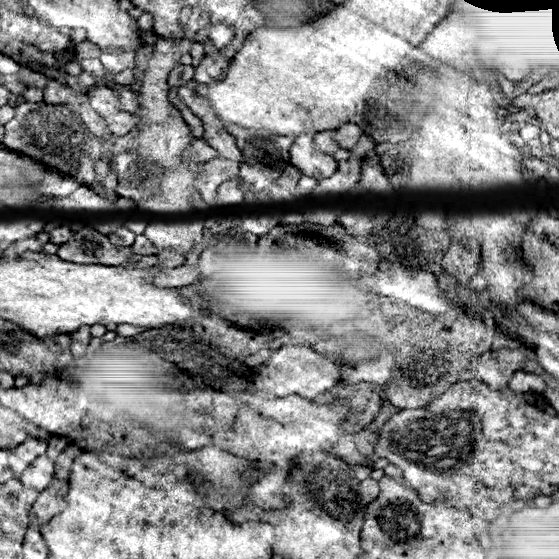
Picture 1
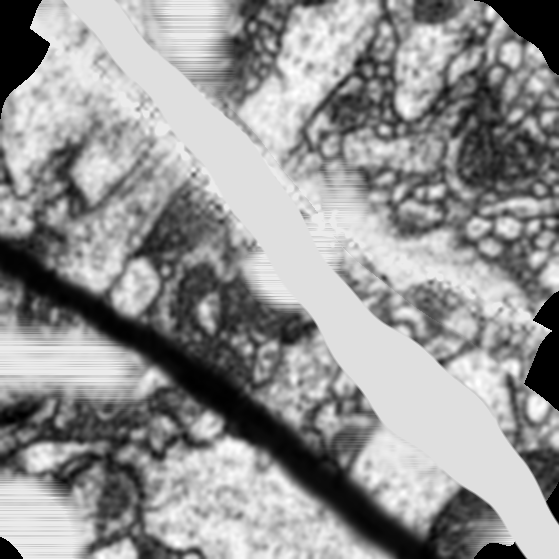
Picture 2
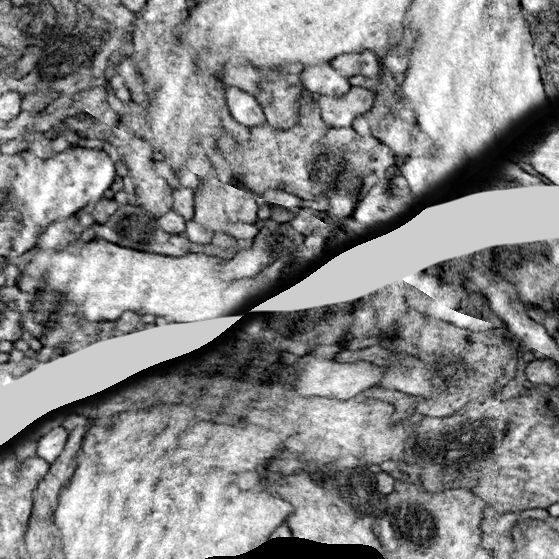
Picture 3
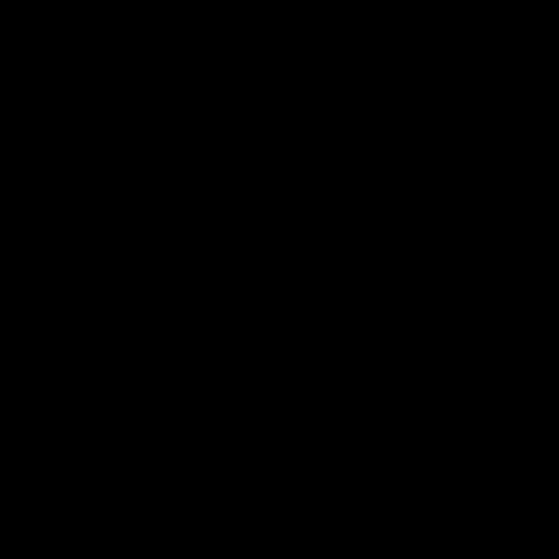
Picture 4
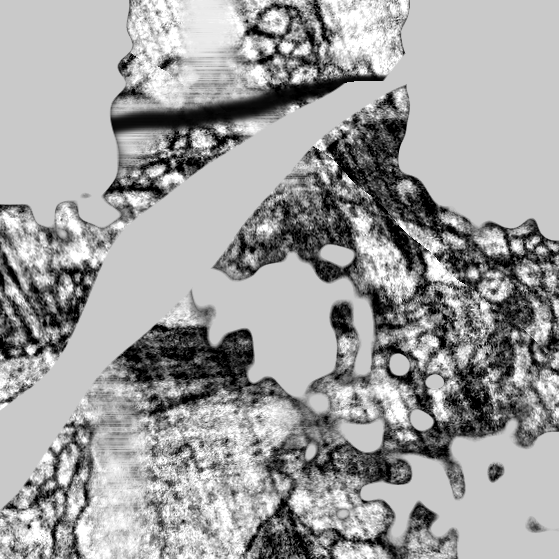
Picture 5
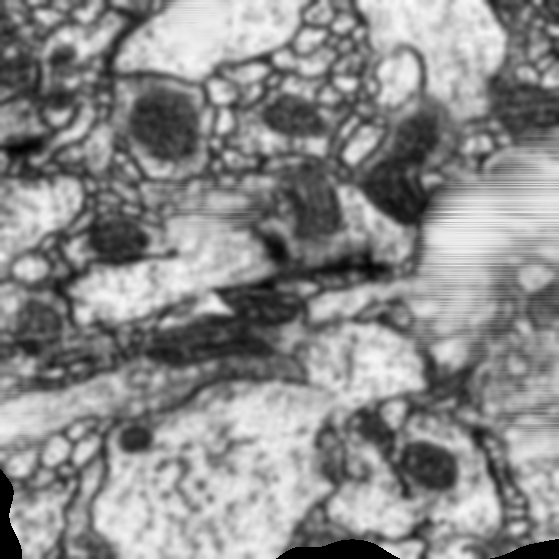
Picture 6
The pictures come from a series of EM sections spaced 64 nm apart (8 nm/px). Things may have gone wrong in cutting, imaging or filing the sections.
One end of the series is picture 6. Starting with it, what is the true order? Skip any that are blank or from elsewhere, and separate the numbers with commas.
6, 5, 3, 2, 1

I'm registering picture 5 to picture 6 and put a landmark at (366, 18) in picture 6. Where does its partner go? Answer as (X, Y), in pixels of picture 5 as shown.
(323, 26)

